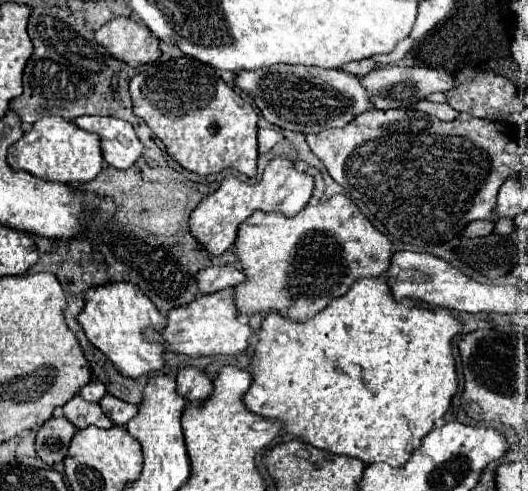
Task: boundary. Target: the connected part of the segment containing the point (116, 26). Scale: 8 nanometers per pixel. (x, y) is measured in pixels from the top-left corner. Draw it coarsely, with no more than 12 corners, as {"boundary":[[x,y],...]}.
{"boundary":[[129,17],[113,19],[95,37],[131,67],[161,57],[159,39]]}

